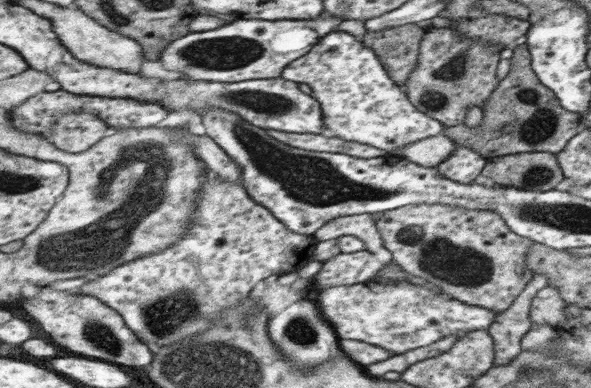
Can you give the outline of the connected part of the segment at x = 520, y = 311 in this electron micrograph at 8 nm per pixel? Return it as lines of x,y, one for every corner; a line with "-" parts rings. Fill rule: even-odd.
534,275
511,307
498,315
487,331
495,341
495,365
508,364
520,354
522,337
529,332
530,314
539,290
547,287
546,275

